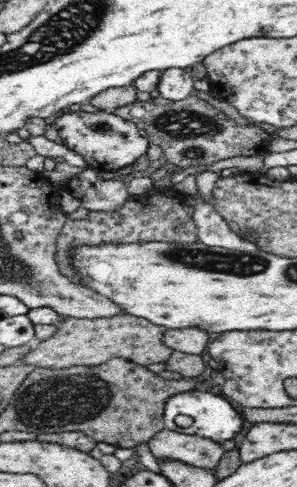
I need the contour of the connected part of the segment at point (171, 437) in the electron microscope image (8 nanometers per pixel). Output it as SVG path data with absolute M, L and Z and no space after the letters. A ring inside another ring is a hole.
M166 428L156 432L148 443L156 458L170 458L208 469L216 468L225 452L223 444L208 437Z

